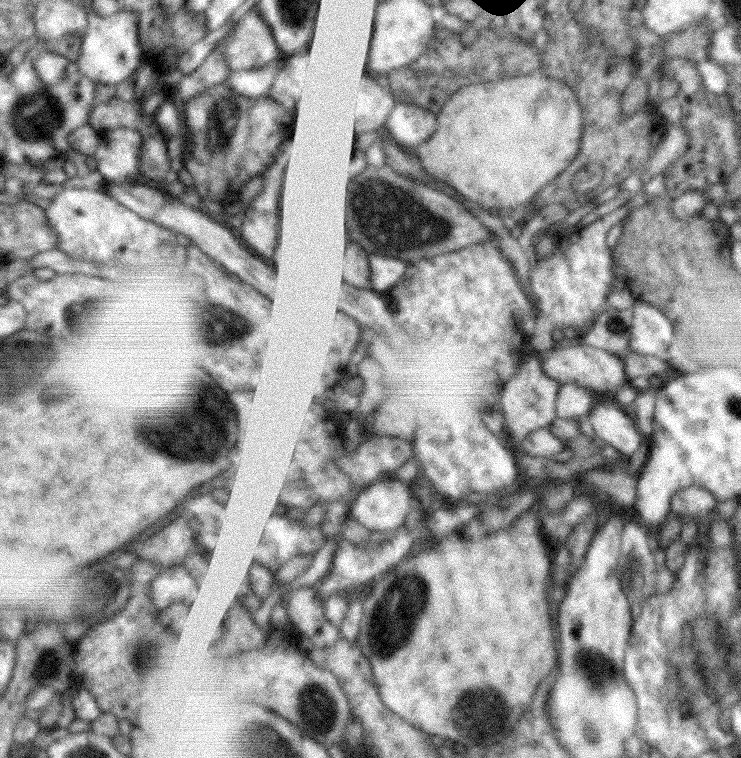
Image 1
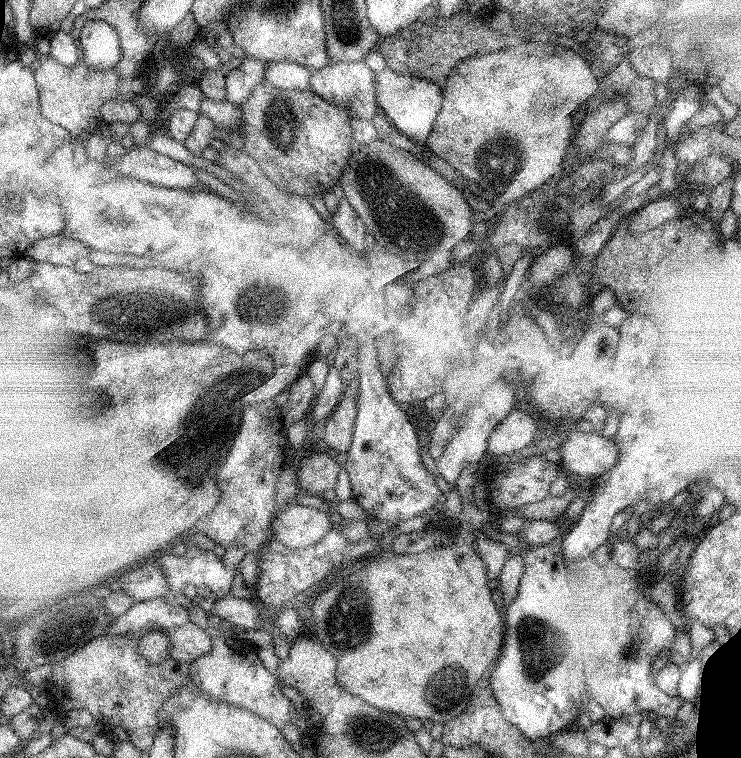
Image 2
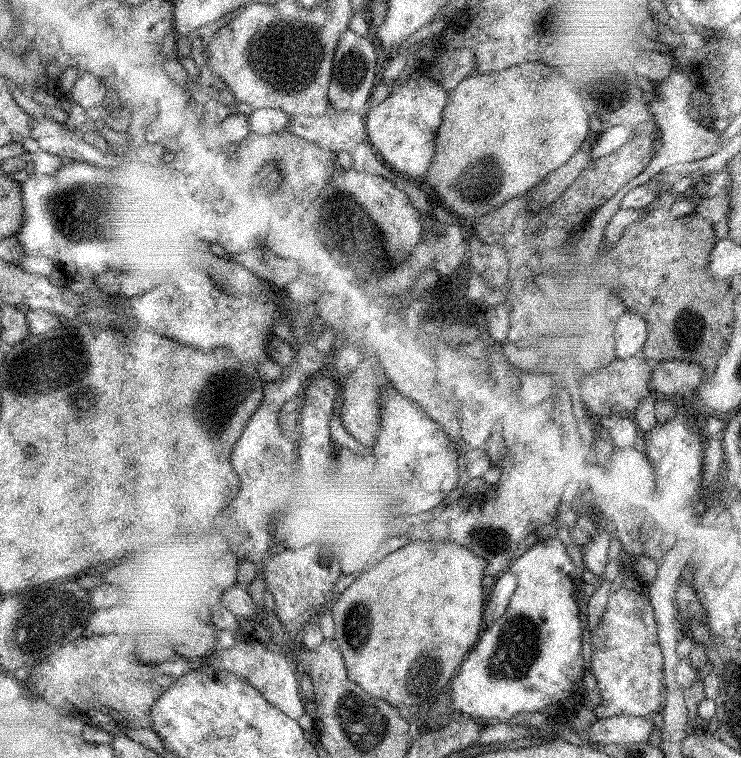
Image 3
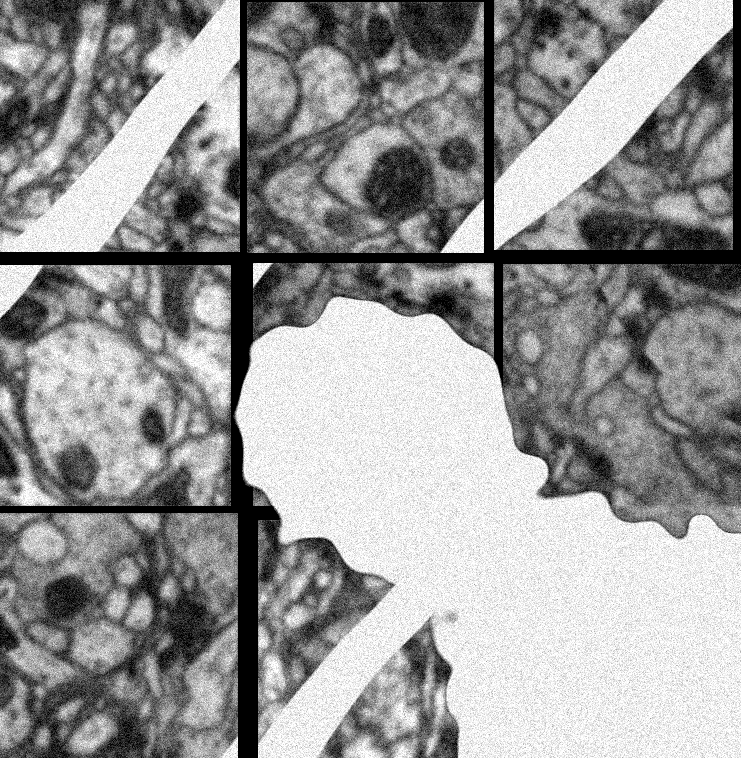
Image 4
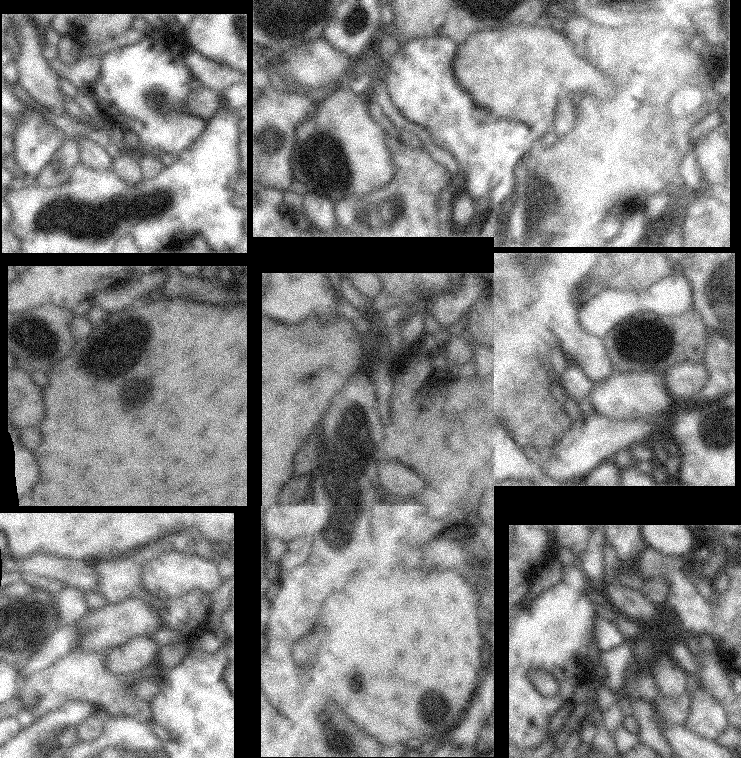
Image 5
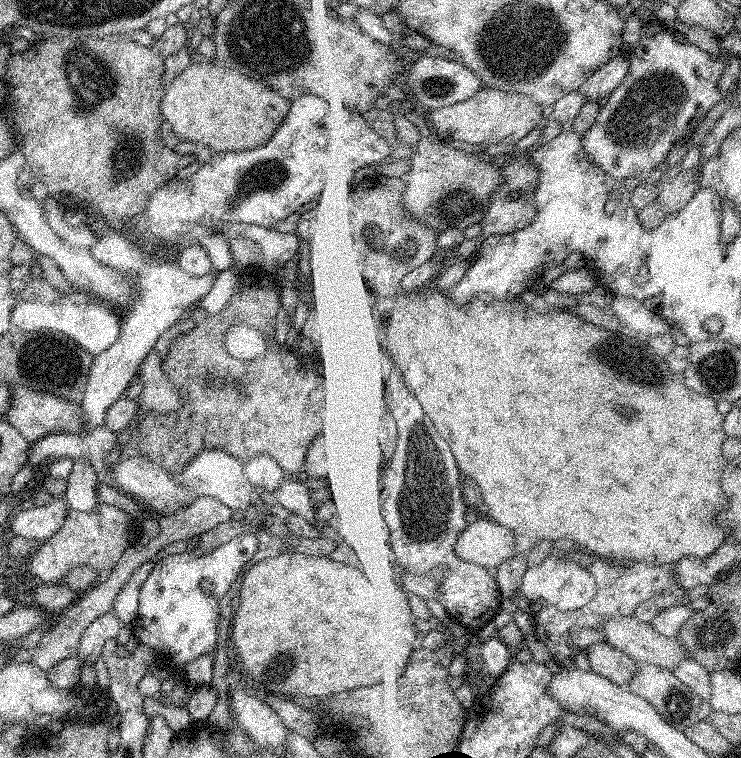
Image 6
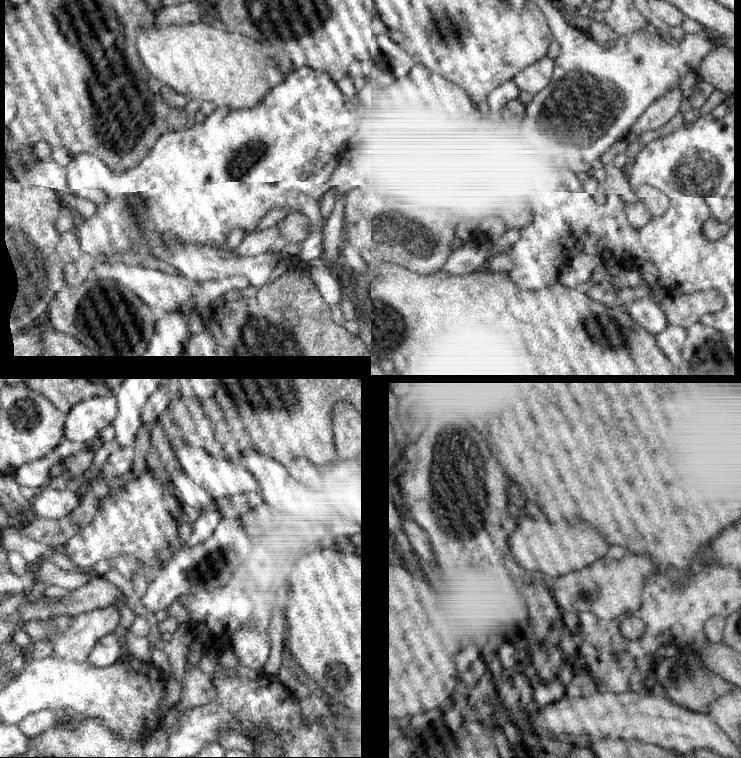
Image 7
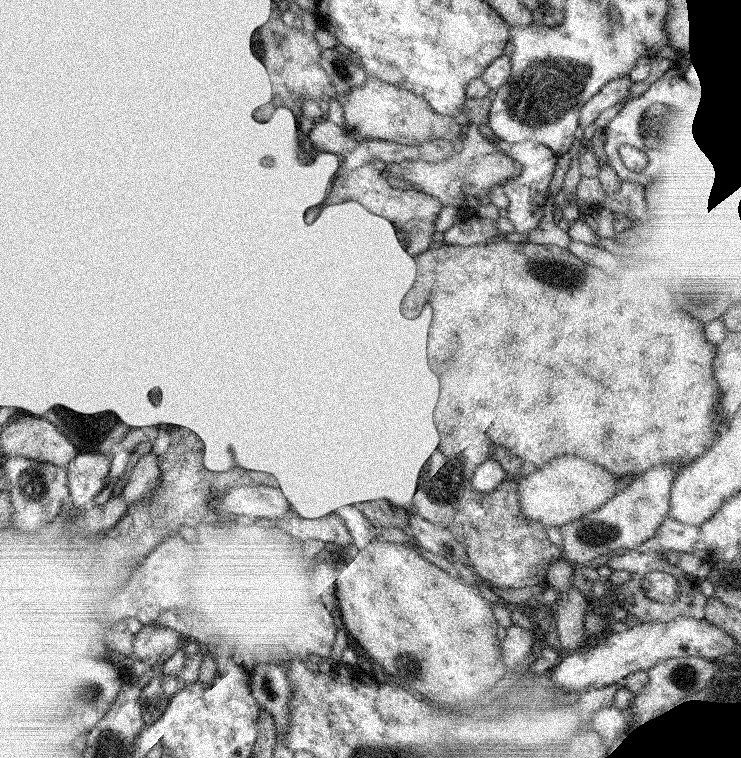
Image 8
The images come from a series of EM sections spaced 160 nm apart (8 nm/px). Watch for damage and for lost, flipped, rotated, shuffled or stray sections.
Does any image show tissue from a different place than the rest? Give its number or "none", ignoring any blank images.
none

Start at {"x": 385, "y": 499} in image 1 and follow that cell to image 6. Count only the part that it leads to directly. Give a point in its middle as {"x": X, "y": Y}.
{"x": 485, "y": 545}

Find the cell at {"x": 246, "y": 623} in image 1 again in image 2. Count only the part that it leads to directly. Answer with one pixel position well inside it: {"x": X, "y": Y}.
{"x": 187, "y": 643}

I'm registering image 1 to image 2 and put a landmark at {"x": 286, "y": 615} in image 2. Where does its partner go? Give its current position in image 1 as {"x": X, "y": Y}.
{"x": 337, "y": 607}

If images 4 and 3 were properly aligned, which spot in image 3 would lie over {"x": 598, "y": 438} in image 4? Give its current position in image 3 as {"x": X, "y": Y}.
{"x": 648, "y": 170}

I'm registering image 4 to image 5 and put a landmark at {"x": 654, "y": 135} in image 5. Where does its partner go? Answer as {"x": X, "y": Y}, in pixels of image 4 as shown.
{"x": 555, "y": 383}

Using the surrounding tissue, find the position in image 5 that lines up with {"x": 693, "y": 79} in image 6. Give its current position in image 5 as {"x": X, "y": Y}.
{"x": 114, "y": 78}

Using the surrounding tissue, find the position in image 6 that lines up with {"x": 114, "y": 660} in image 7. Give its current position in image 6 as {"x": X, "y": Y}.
{"x": 85, "y": 674}

